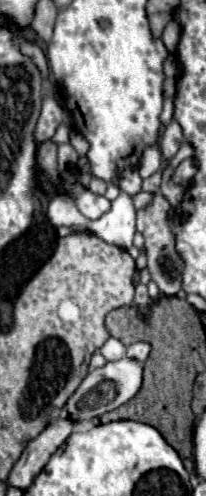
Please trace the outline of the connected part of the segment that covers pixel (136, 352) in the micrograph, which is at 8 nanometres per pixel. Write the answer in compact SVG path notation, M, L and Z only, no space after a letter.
M136 342L136 344L130 344L130 346L128 346L126 356L128 356L128 358L134 358L134 360L138 360L138 362L144 362L144 360L148 358L148 352L150 352L150 344L146 344L146 342Z

